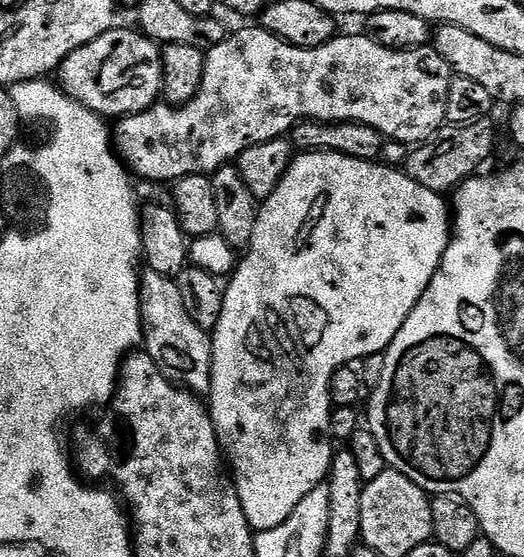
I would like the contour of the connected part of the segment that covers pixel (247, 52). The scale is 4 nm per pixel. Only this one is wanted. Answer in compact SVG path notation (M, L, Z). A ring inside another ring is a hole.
M254 27L254 29L241 29L238 33L230 35L226 41L221 41L209 54L204 54L204 64L201 67L201 82L198 85L197 93L191 100L180 107L170 107L165 103L154 103L149 109L142 113L135 113L130 116L122 116L116 122L115 128L111 133L111 140L115 146L115 153L122 165L134 178L142 177L145 181L169 181L176 183L184 180L185 177L200 177L202 175L212 175L217 170L228 166L239 154L255 147L259 143L278 140L285 132L292 127L296 121L326 121L333 125L336 121L342 121L345 125L366 125L369 129L374 129L377 133L382 133L385 137L390 137L393 141L398 141L401 145L417 147L430 139L436 138L442 132L441 125L446 124L445 112L449 102L450 82L447 83L433 69L428 69L421 62L420 52L402 51L400 49L384 49L362 35L356 37L334 36L332 41L326 45L321 45L317 49L295 49L292 45L287 45L272 37L266 29Z

